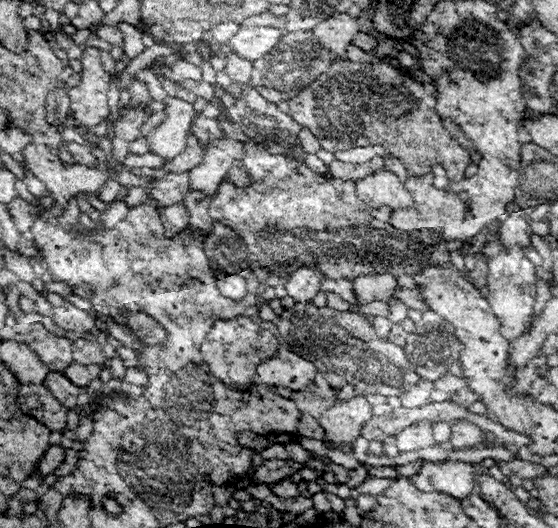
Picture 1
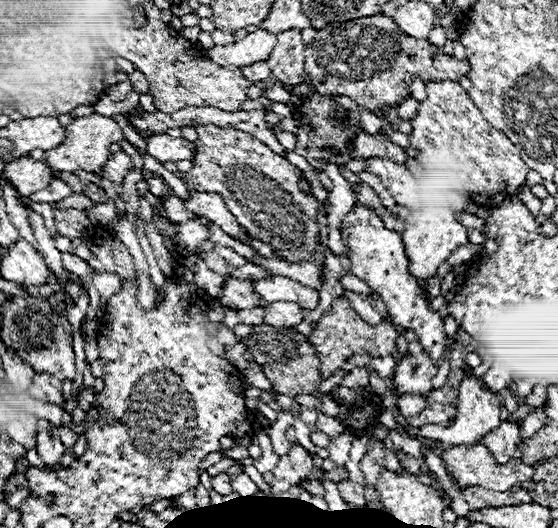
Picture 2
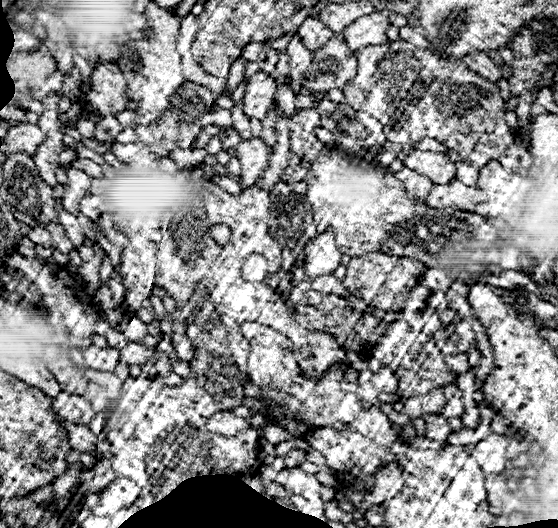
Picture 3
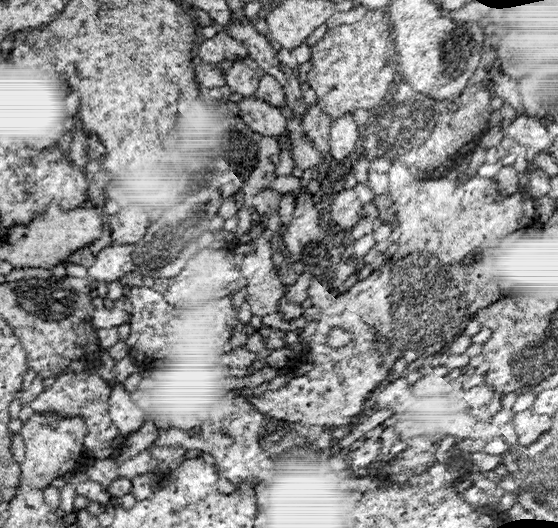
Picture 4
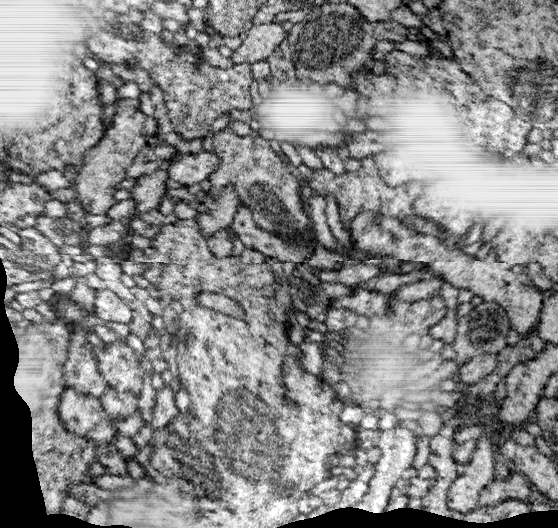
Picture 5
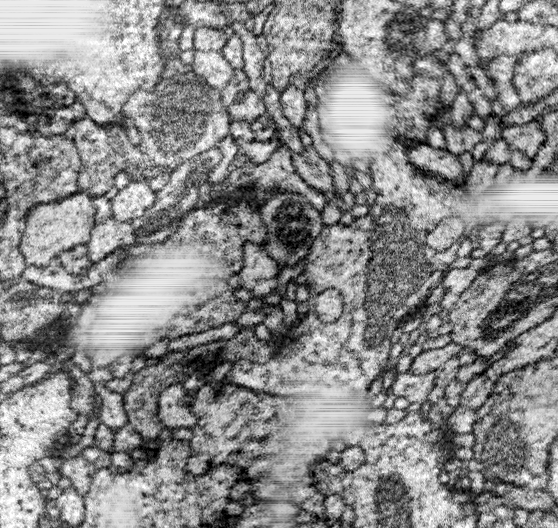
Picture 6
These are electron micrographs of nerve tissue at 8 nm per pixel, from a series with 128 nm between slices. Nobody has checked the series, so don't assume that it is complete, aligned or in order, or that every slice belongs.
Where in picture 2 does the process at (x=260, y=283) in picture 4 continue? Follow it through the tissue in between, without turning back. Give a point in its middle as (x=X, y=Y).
(x=280, y=315)

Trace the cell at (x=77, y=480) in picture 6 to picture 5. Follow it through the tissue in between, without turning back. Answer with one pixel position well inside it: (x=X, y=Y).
(x=516, y=488)

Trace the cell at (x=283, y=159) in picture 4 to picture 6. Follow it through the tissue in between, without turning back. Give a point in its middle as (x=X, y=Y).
(x=239, y=130)

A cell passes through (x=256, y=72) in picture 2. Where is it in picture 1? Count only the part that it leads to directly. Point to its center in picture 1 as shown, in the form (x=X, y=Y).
(x=240, y=71)

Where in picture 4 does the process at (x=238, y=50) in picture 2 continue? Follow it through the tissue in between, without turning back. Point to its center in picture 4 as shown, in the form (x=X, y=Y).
(x=240, y=79)

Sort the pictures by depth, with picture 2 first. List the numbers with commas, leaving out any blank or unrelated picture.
2, 5, 1, 3, 6, 4

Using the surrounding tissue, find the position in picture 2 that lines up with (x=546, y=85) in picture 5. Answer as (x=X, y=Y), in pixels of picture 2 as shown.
(x=551, y=127)

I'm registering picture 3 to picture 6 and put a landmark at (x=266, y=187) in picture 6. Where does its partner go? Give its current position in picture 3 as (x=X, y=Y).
(x=311, y=159)

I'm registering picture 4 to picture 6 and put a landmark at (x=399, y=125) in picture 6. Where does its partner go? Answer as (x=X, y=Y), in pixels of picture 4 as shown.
(x=440, y=157)

